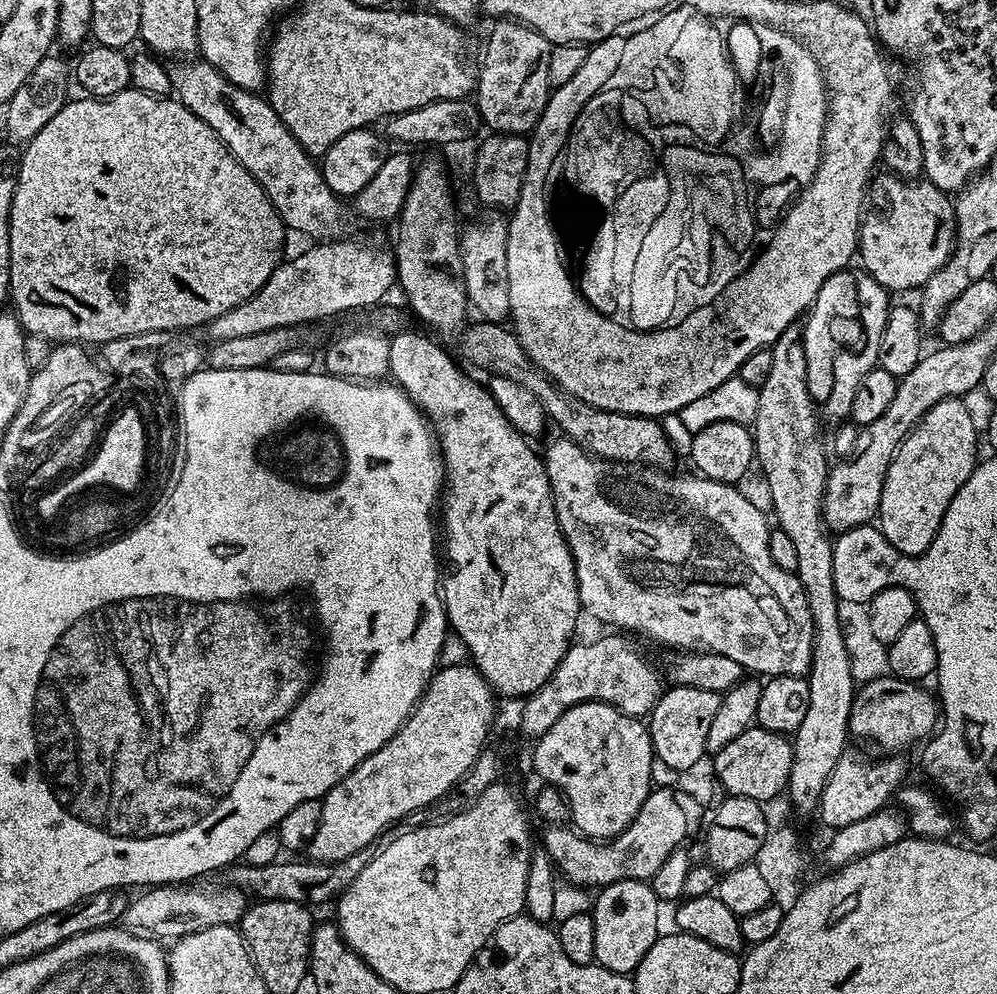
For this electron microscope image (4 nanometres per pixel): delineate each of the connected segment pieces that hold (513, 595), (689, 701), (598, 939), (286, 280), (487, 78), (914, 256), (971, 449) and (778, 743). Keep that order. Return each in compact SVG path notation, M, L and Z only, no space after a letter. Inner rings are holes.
M400 330L389 339L391 379L397 388L404 389L405 395L412 399L415 408L424 413L435 439L438 441L438 451L444 466L444 483L442 485L442 512L444 508L444 524L442 520L442 599L444 612L448 615L448 627L462 642L466 642L471 663L481 672L484 680L492 687L493 693L504 696L520 696L527 698L541 688L554 674L558 662L562 662L573 643L572 631L576 628L576 619L582 616L578 582L572 555L564 541L562 530L558 526L558 518L552 501L552 491L548 475L544 469L543 459L531 448L529 441L510 426L510 422L498 410L498 402L488 392L483 383L471 380L438 345L431 335L423 336L420 332L404 332Z
M672 686L669 689L669 692L667 689L652 707L646 723L654 755L678 773L682 773L689 770L694 762L704 758L708 752L707 734L710 725L713 724L714 714L718 711L721 693L687 686Z
M619 880L599 889L595 896L596 905L590 908L594 922L595 963L611 972L635 973L650 946L654 946L661 935L662 901L654 894L651 883L643 880Z
M344 239L317 243L320 244L317 248L308 248L301 256L296 256L293 260L285 259L277 264L258 294L246 298L246 302L234 306L234 310L226 310L226 314L218 314L218 318L209 322L206 326L209 341L246 338L246 334L262 334L262 330L309 326L314 320L324 320L327 316L340 316L343 312L356 312L359 308L375 309L381 303L379 300L397 283L393 249L383 248L376 240Z
M500 18L495 21L492 33L488 36L488 45L484 48L484 65L479 65L474 85L474 103L480 114L483 127L488 127L496 134L509 136L524 136L531 133L538 122L542 110L546 106L550 95L550 54L553 45L538 30L529 24L511 18Z
M895 174L877 175L871 181L870 191L867 193L867 208L860 221L860 243L858 245L858 260L864 263L863 271L874 278L874 282L878 282L882 287L887 288L889 293L904 292L907 288L923 289L926 281L930 278L930 274L934 274L947 260L952 256L952 250L956 246L956 210L953 201L950 199L949 193L943 192L938 186L927 182L909 182Z
M960 398L938 402L938 406L931 408L912 427L911 434L900 443L900 449L894 454L890 470L886 470L886 482L882 486L880 499L878 513L880 535L887 538L894 552L901 552L907 556L921 556L930 546L930 542L934 542L954 494L958 494L966 478L970 478L970 474L976 469L977 443L978 433L963 399Z
M751 726L727 743L711 757L716 771L716 782L725 788L728 796L741 796L751 800L767 802L783 793L788 787L792 765L792 740L785 733L771 732L759 726Z

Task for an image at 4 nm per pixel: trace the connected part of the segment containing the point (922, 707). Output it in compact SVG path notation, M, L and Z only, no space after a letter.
M889 675L861 683L852 697L848 731L860 740L877 744L884 754L900 754L911 744L927 741L938 728L938 700L919 683Z

